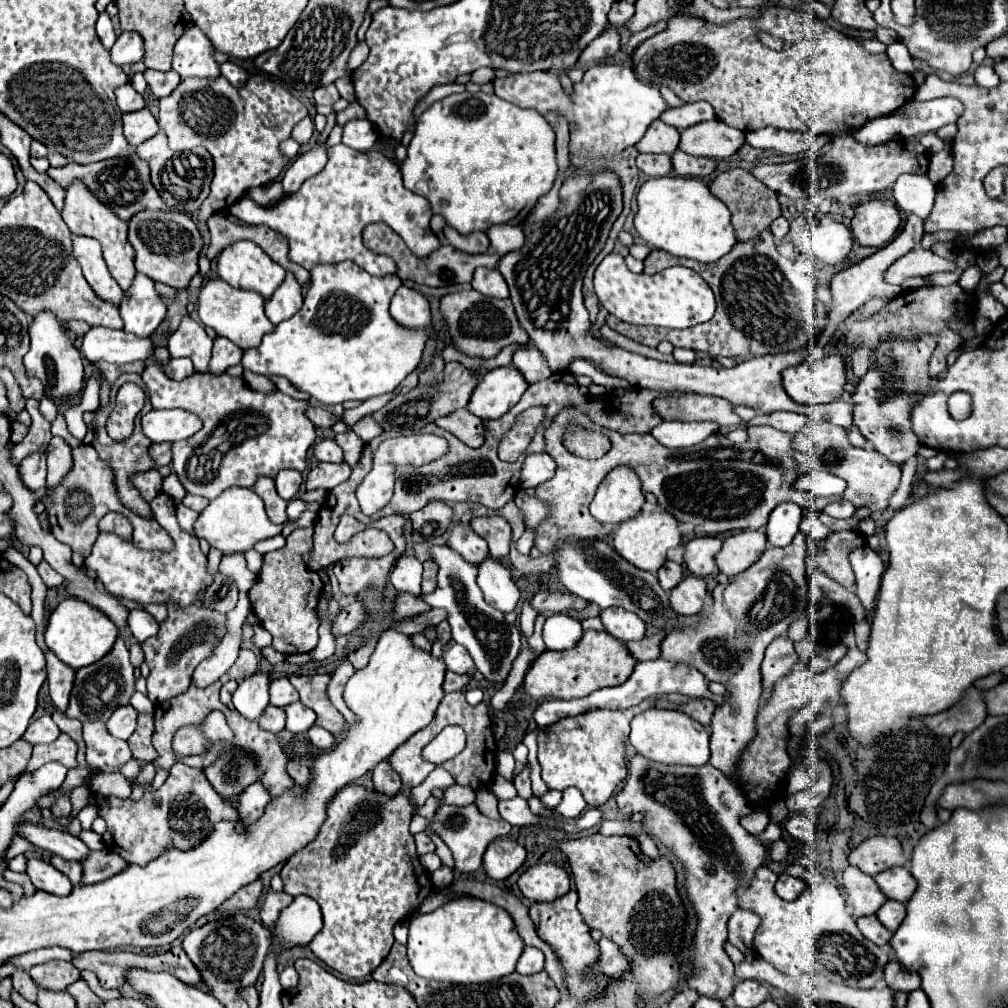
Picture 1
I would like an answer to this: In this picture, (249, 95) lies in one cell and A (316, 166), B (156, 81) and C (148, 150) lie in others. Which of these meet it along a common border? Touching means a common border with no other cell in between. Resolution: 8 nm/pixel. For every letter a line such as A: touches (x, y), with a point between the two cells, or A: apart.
A: touches (283, 169)
B: touches (171, 91)
C: touches (168, 142)

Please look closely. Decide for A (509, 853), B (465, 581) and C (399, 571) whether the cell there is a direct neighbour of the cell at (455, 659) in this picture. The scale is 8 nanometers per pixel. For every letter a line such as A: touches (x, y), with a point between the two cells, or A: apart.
A: apart
B: touches (468, 651)
C: apart

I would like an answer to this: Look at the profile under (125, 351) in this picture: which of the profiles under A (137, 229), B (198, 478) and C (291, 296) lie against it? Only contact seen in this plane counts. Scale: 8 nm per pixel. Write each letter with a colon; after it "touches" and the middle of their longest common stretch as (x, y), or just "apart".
A: apart
B: touches (152, 355)
C: apart

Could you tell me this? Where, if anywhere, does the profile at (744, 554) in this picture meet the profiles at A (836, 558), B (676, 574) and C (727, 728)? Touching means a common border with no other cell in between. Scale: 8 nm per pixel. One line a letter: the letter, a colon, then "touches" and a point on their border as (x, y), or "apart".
A: apart
B: apart
C: touches (751, 565)

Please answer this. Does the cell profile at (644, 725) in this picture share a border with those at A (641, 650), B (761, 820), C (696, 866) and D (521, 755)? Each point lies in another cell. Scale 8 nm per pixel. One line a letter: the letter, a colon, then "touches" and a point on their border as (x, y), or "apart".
A: apart
B: apart
C: touches (670, 764)
D: apart

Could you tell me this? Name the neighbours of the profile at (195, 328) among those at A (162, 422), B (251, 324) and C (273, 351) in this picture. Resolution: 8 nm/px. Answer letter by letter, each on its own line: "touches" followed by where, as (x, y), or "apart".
A: apart
B: touches (200, 322)
C: apart

